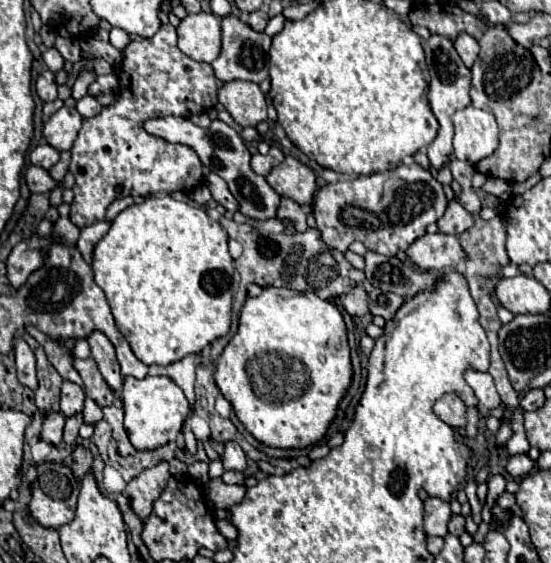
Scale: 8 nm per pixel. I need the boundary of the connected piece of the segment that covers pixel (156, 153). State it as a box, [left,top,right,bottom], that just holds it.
[70,23,224,229]

